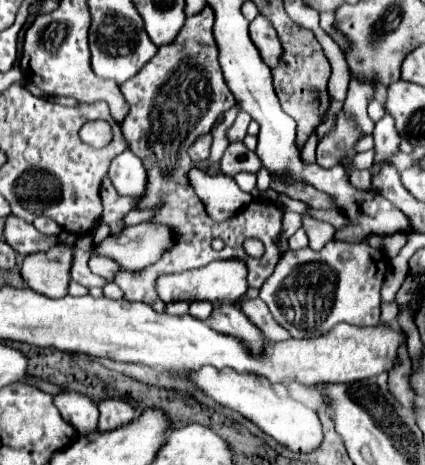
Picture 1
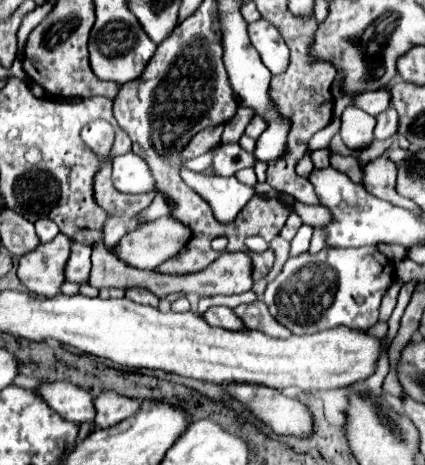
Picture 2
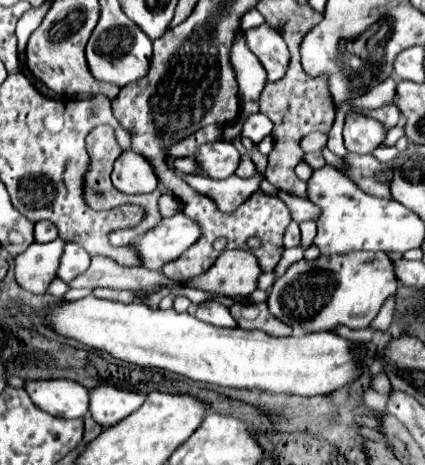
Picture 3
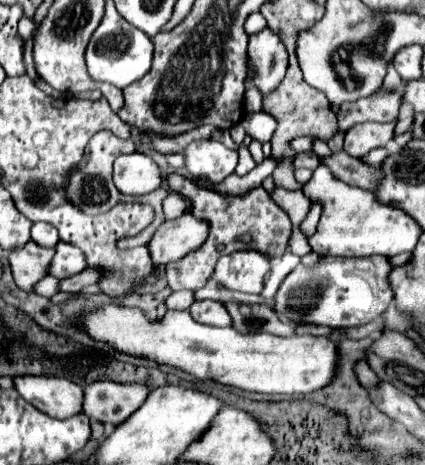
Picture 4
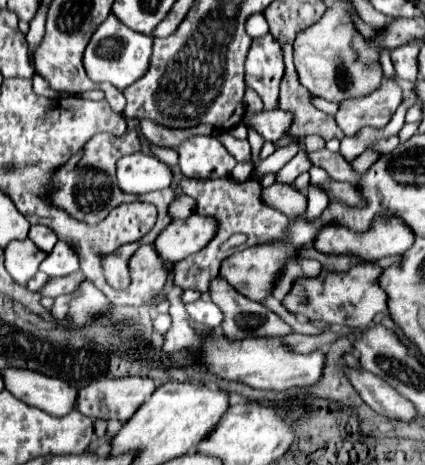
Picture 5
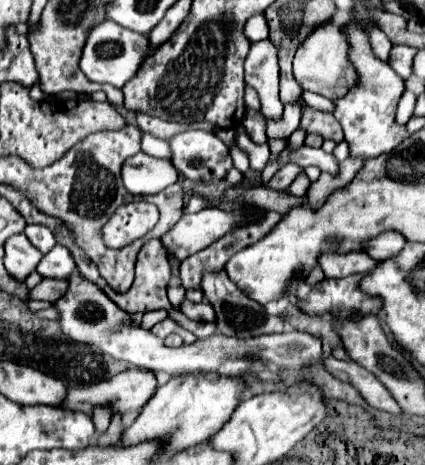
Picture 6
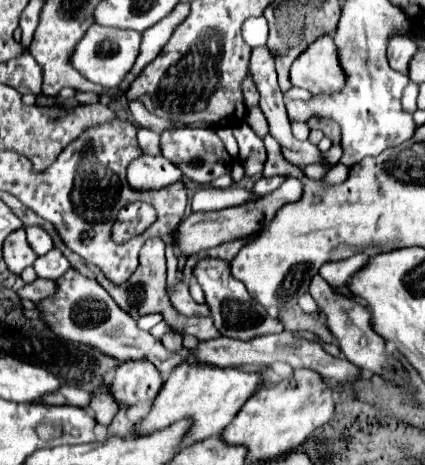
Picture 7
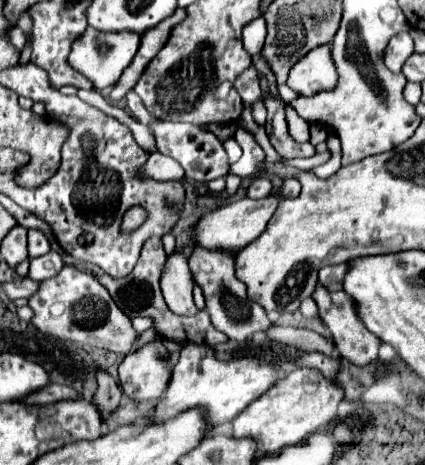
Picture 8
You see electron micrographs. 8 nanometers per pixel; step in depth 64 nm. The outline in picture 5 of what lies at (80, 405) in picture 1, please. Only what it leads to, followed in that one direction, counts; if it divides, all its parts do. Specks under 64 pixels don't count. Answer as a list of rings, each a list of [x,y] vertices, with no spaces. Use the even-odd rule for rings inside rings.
[[[30,370],[2,372],[6,390],[28,406],[36,406],[50,416],[66,416],[76,410],[78,390],[60,378],[50,378]]]

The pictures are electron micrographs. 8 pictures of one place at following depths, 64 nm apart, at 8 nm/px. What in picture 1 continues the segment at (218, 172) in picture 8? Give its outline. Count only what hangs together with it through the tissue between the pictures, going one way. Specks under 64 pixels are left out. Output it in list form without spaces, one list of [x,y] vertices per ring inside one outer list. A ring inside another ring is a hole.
[[[232,142],[228,144],[222,160],[220,160],[220,170],[226,176],[236,176],[240,172],[252,172],[256,174],[262,168],[260,158],[256,156],[256,152],[248,150],[244,146],[244,142]]]

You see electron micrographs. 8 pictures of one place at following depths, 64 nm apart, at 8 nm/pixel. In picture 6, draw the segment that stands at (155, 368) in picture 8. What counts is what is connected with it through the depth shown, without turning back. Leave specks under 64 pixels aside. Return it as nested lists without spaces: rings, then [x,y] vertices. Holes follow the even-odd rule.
[[[124,370],[124,372],[120,372],[114,378],[104,380],[104,382],[98,382],[98,384],[86,386],[86,388],[70,388],[68,400],[64,400],[64,408],[90,414],[96,406],[108,406],[114,414],[126,414],[126,412],[142,408],[152,398],[154,392],[156,392],[156,376],[152,372]]]

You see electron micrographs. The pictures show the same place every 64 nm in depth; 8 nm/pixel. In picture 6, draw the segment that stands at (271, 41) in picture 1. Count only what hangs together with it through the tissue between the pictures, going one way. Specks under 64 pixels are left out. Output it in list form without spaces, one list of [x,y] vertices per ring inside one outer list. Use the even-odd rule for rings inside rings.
[[[270,40],[254,42],[246,62],[244,62],[244,80],[248,86],[252,86],[262,102],[260,112],[266,118],[278,118],[284,110],[280,98],[278,98],[278,78],[280,78],[280,66],[278,66],[278,52],[276,46]]]

